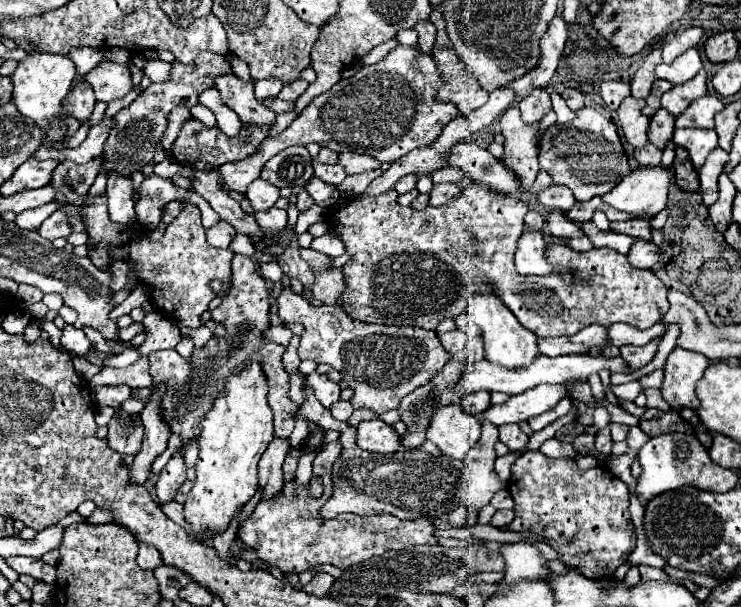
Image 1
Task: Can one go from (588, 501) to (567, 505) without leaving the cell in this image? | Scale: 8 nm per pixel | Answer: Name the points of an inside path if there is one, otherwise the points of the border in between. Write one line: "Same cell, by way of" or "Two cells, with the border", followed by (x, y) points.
Same cell, by way of (578, 505)

